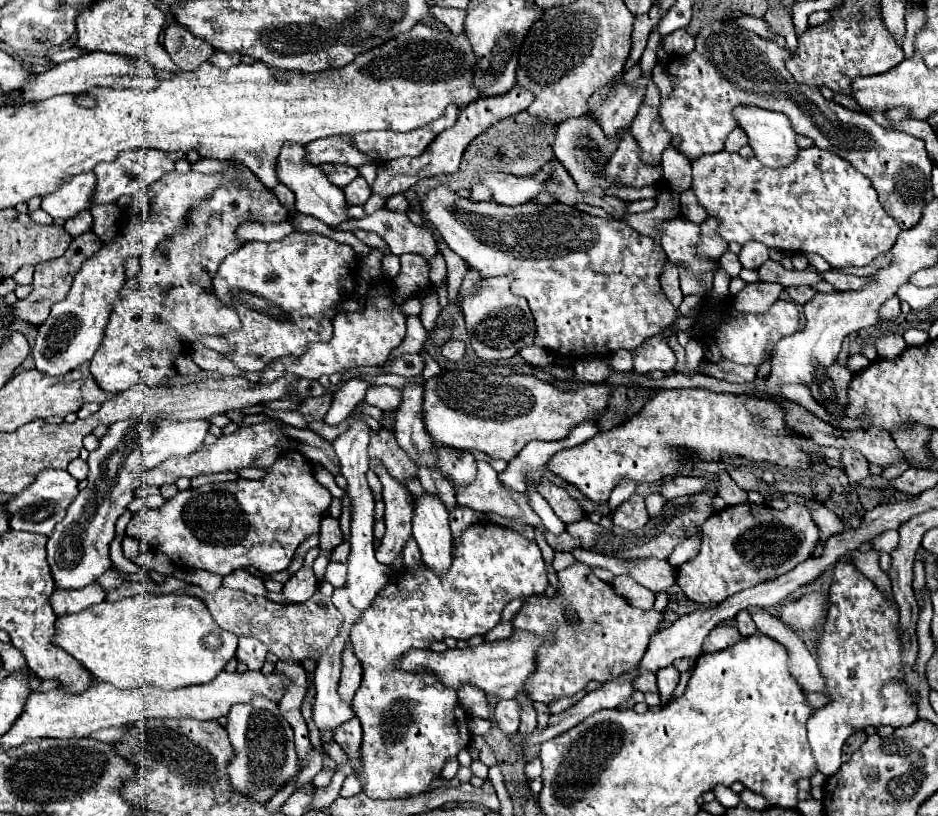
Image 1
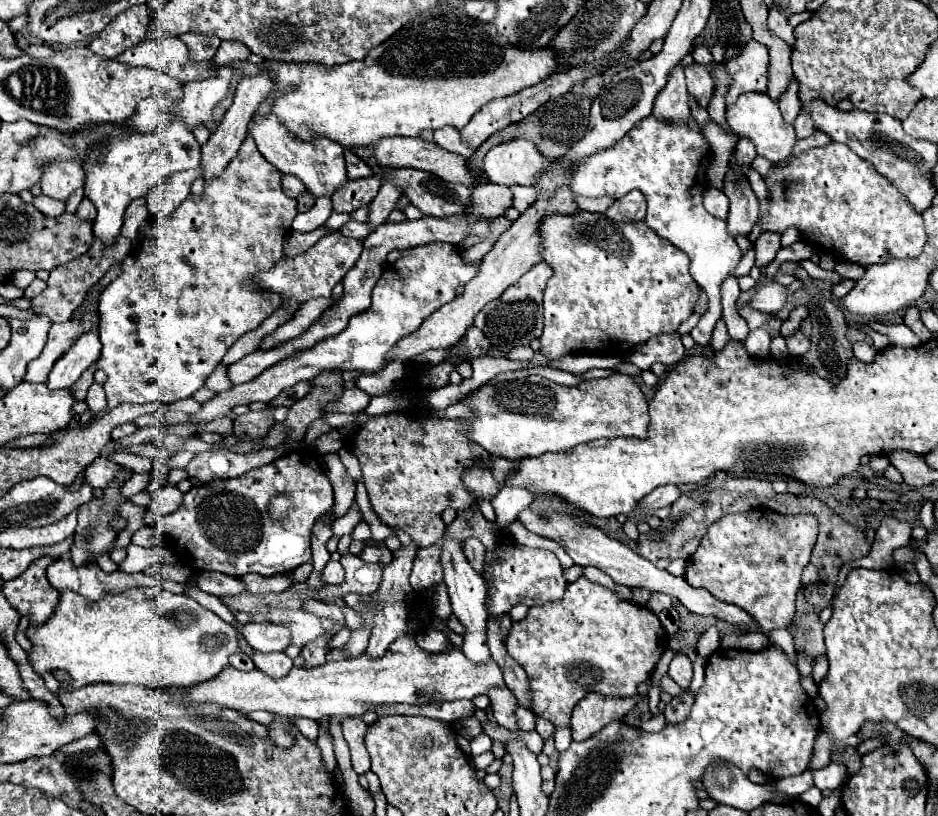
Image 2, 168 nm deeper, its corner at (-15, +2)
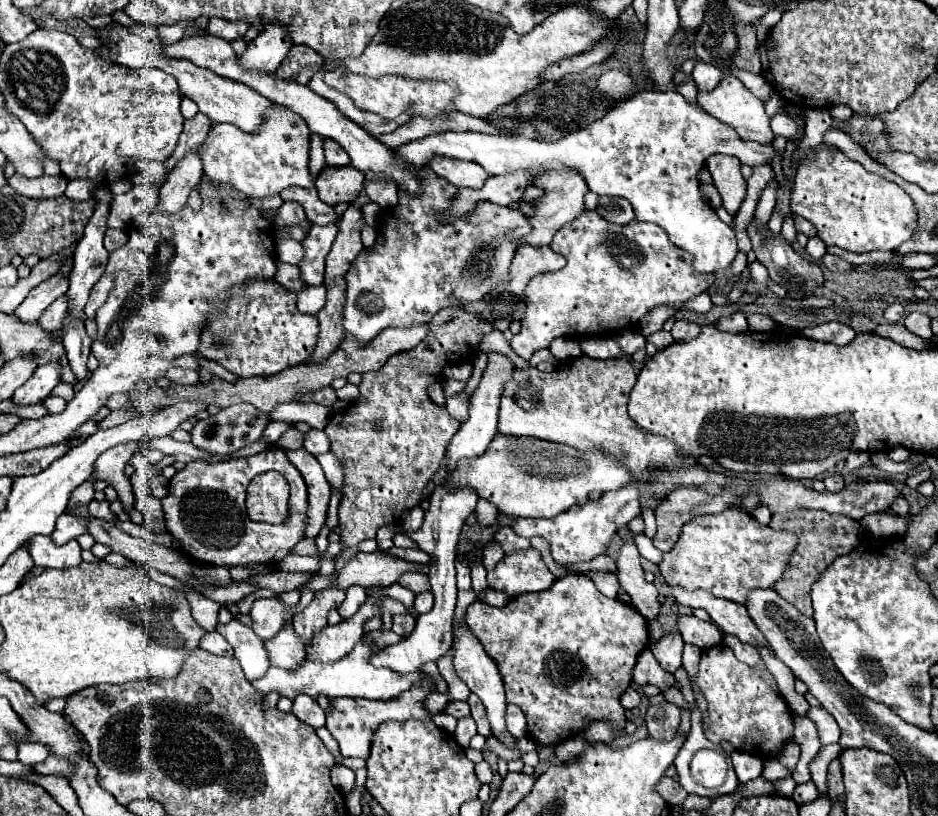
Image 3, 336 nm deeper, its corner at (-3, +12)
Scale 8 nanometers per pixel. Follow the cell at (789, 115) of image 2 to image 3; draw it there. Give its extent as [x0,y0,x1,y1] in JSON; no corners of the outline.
[772,110,804,140]

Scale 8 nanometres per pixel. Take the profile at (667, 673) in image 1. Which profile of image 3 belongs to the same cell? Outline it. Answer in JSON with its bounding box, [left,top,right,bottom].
[652,632,682,672]

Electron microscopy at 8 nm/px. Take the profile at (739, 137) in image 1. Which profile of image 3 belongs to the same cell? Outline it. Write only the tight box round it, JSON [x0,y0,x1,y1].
[706,154,746,216]

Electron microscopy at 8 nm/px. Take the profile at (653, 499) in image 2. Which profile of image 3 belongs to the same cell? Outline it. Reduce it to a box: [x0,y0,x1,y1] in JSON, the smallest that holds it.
[512,484,640,564]

